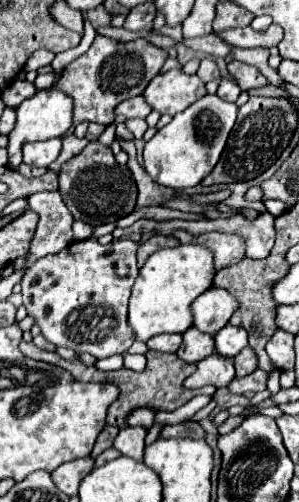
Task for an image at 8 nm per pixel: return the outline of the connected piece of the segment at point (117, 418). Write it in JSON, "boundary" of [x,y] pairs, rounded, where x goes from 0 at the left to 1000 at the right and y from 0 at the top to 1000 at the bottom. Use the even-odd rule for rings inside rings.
{"boundary":[[[74,677],[74,681],[67,681],[67,697],[74,697],[80,709],[94,709],[94,713],[147,717],[147,721],[167,721],[167,725],[187,725],[187,729],[221,733],[261,761],[375,761],[375,765],[388,765],[388,769],[408,777],[408,789],[395,793],[388,813],[368,813],[355,845],[361,845],[361,849],[395,849],[401,857],[408,857],[408,853],[428,853],[428,841],[421,841],[421,837],[428,837],[435,821],[448,821],[448,817],[462,817],[462,813],[589,817],[589,813],[602,813],[609,805],[622,805],[635,793],[649,793],[649,789],[662,789],[662,785],[709,789],[716,777],[722,777],[716,769],[682,769],[682,773],[669,773],[669,777],[622,777],[622,773],[609,773],[609,761],[649,741],[656,725],[622,725],[622,721],[595,717],[589,705],[542,705],[542,701],[495,697],[495,701],[488,701],[495,725],[488,725],[488,737],[475,737],[475,741],[448,741],[448,737],[428,737],[428,733],[401,733],[401,737],[388,737],[388,741],[334,741],[334,737],[321,737],[314,729],[281,729],[268,717],[221,721],[221,717],[207,717],[187,701],[134,697],[134,693],[120,693],[107,681],[87,685],[87,681]]]}

